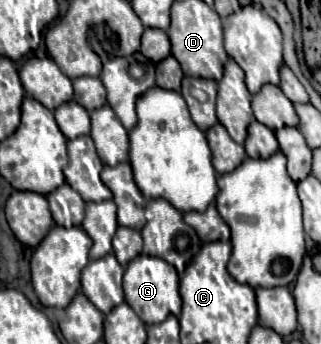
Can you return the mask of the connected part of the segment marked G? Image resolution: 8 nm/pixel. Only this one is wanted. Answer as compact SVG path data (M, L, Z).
M139 256L131 260L129 266L125 268L123 290L125 290L125 302L139 314L139 318L143 318L145 324L159 324L167 316L179 316L181 312L179 274L163 258Z

